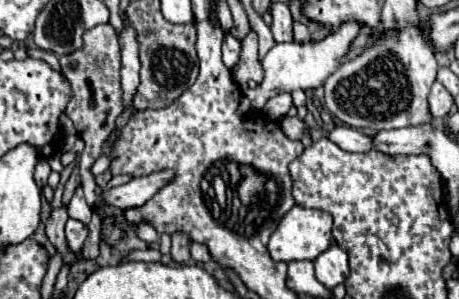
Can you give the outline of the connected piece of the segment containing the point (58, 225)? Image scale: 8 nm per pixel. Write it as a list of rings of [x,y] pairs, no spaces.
[[[62,206],[62,208],[52,210],[52,214],[50,214],[48,222],[46,222],[46,236],[58,248],[60,254],[64,254],[64,250],[68,248],[66,240],[64,240],[64,224],[66,224],[66,220],[68,220],[68,210],[66,210],[66,206]]]

